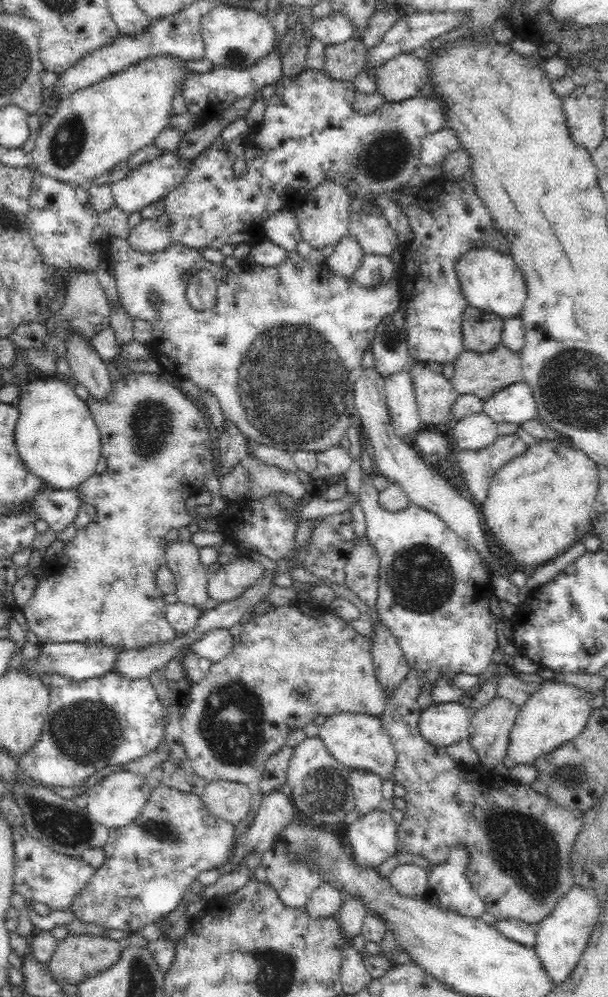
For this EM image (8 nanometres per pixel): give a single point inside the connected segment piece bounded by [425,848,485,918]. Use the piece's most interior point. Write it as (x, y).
(448, 887)

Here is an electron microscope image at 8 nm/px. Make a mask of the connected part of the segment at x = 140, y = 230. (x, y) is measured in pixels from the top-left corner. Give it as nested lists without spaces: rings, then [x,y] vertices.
[[[162,218],[142,219],[126,236],[134,250],[155,253],[166,250],[171,245],[171,230],[164,226]]]

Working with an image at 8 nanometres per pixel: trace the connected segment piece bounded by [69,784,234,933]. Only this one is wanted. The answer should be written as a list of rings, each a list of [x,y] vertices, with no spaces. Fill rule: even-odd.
[[[158,784],[151,788],[148,804],[132,822],[120,828],[109,829],[109,837],[103,846],[104,862],[95,869],[88,884],[74,897],[69,909],[82,922],[138,933],[141,928],[158,923],[163,916],[176,910],[200,872],[222,866],[230,858],[232,846],[234,825],[210,813],[201,796]]]

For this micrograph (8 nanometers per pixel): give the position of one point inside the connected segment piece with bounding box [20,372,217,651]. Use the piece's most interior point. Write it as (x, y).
(155, 440)

